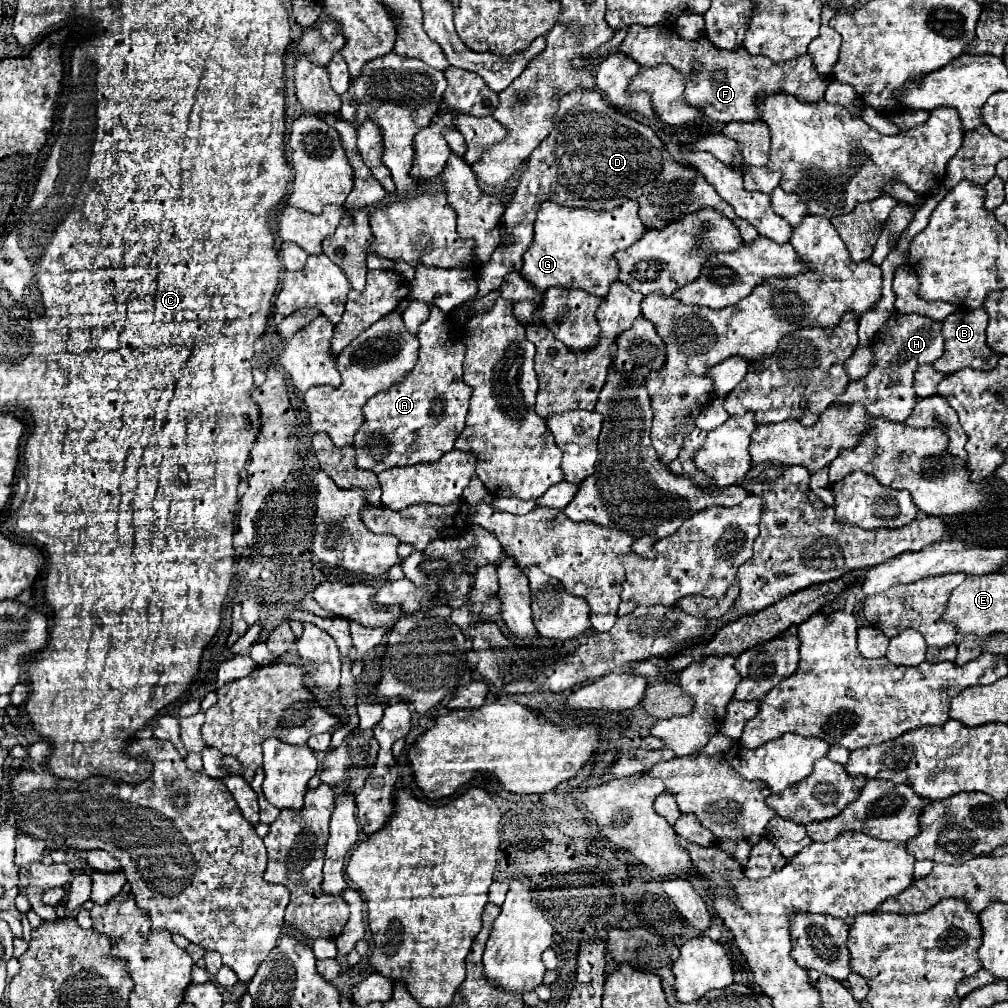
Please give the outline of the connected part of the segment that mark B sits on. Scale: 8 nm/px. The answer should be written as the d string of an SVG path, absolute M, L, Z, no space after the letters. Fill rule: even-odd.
M984 307L980 309L958 309L956 313L950 313L942 321L942 335L944 335L944 355L934 363L934 369L940 373L956 373L964 367L972 369L984 369L992 371L1000 359L998 353L994 353L986 343L986 327L988 327L988 313Z

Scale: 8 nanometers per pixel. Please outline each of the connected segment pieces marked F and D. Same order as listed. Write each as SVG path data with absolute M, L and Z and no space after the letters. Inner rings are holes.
M630 25L628 35L618 47L620 53L632 57L642 67L654 67L658 63L670 63L674 69L684 75L692 71L692 61L700 61L700 69L690 73L686 81L684 99L690 105L700 107L710 119L720 123L730 121L756 121L760 119L760 107L756 105L758 95L770 93L790 93L804 103L820 103L824 101L826 87L830 85L830 77L816 71L812 57L806 53L804 57L796 57L790 61L774 63L762 55L750 55L744 47L736 51L722 51L710 45L708 39L700 37L696 41L678 39L674 29L666 25L656 27L640 27Z
M576 89L560 99L554 129L528 157L518 187L502 217L506 243L482 265L476 297L498 289L500 281L504 281L504 273L508 273L512 265L522 265L522 255L532 245L532 221L542 201L566 207L608 209L626 199L638 199L640 219L648 223L650 229L660 229L702 207L714 207L732 221L736 215L730 207L722 207L722 197L698 169L676 163L668 155L664 143L648 125L612 109L600 91Z

